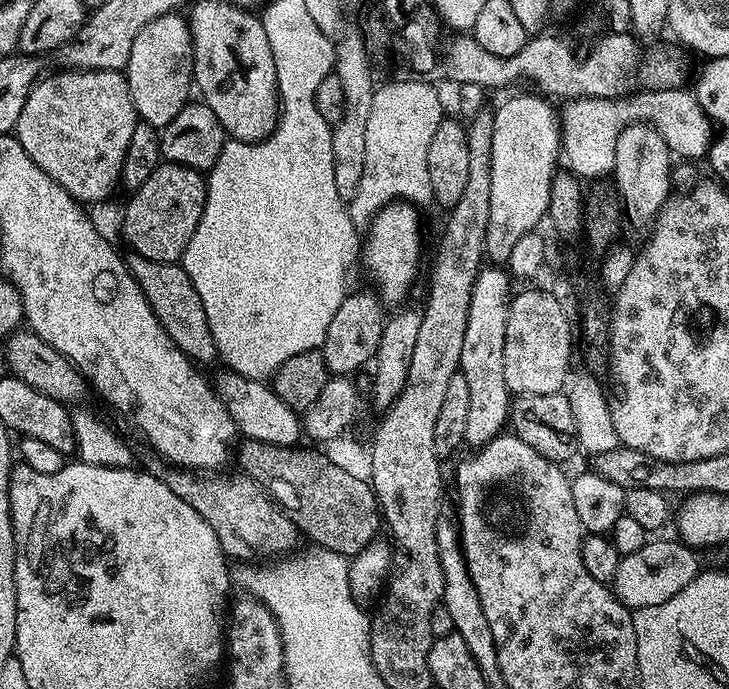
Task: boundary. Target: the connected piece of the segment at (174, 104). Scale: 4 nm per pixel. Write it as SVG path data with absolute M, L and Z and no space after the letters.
M169 14L150 22L134 38L134 50L130 50L130 62L126 69L128 93L136 107L137 117L152 128L163 130L189 103L188 91L193 91L192 35L183 15Z

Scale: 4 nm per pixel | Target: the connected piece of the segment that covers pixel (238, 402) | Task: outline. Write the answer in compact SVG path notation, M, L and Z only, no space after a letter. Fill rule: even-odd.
M224 370L224 373L214 380L214 387L230 418L236 423L236 431L241 437L283 448L291 448L301 443L301 417L290 406L286 406L286 402L282 402L282 398L278 398L276 391L265 381L252 380L237 372Z

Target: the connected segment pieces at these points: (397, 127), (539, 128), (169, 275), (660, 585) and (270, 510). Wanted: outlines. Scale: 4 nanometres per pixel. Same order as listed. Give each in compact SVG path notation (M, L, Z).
M420 78L396 80L393 84L377 87L370 118L366 118L366 166L362 166L362 183L358 194L348 204L348 213L358 230L364 230L372 224L376 216L388 205L407 202L413 206L432 204L434 197L430 186L430 166L427 155L430 154L430 142L434 139L434 130L438 130L446 112L440 105L440 96Z
M512 96L500 109L495 109L494 146L492 147L492 165L490 166L490 226L486 226L485 257L493 265L507 265L514 245L522 239L522 234L539 229L550 206L552 179L558 171L558 161L562 156L560 146L560 118L557 109L547 104L547 99L536 96Z
M135 254L127 257L128 273L142 290L150 310L158 318L162 330L170 334L174 346L178 346L188 355L188 359L197 365L205 366L217 359L214 334L210 334L210 322L206 322L206 310L202 310L202 298L198 298L198 290L194 290L194 282L186 274L179 263L167 264L154 262L150 258L142 258Z
M660 538L649 539L647 544L642 546L642 550L638 550L634 554L626 554L621 556L616 573L613 574L610 581L610 587L616 594L617 600L620 600L630 610L645 608L646 606L662 606L662 602L670 602L670 598L674 598L674 594L686 590L686 586L690 586L690 582L698 579L702 565L695 551L689 548L687 544L679 539L673 540L656 540Z
M168 470L168 473L163 473L162 479L171 492L198 510L200 517L215 530L225 557L240 560L236 562L268 562L289 555L297 547L298 537L298 529L292 519L286 512L281 512L251 478L235 475L227 480L220 475L205 478L192 470Z

